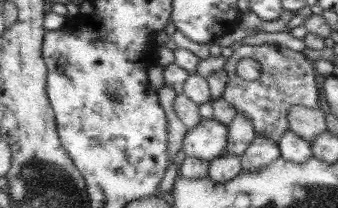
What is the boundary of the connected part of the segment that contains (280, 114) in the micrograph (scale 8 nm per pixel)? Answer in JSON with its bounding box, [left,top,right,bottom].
[220,43,319,144]

